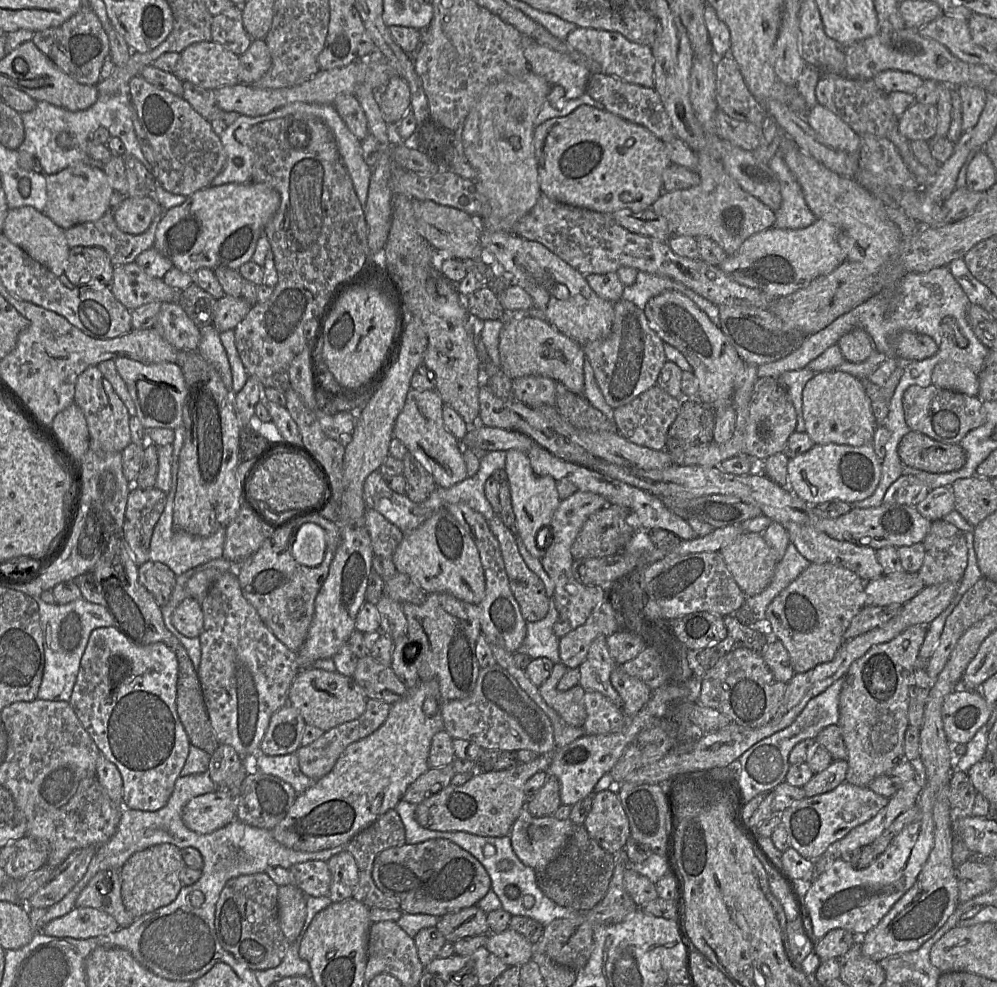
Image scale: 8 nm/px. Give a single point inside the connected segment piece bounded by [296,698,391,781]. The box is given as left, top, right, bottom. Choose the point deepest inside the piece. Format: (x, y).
(316, 760)

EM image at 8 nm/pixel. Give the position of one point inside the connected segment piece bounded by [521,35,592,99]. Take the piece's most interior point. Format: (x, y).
(558, 68)

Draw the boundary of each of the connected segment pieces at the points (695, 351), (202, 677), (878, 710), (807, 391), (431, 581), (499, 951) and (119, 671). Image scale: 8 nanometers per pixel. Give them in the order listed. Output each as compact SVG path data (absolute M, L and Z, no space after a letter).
M667 290L651 298L644 310L652 330L665 342L679 350L692 367L698 380L697 399L715 409L732 404L734 383L745 362L726 339L720 327L687 296Z
M235 571L218 576L201 602L204 627L200 638L201 662L197 675L211 726L219 744L235 749L241 758L254 758L260 749L272 715L288 704L289 689L299 673L297 652L289 650L263 623L244 597Z
M911 626L891 641L872 646L849 667L840 693L837 724L847 750L845 782L868 787L873 779L905 760L909 685L926 634L927 626Z
M838 369L817 372L804 386L802 404L805 432L815 444L872 444L877 424L860 379Z
M440 508L419 527L405 532L392 560L397 572L408 575L427 594L447 593L476 605L485 597L485 575L477 546L446 508Z
M510 928L501 933L490 933L485 947L509 967L523 966L532 959L534 954L534 944Z
M101 627L92 631L81 658L79 672L69 703L100 752L119 770L123 781L122 805L124 809L157 811L164 807L188 758L191 743L177 713L177 681L178 660L176 654L164 643L157 642L147 646L137 646L131 643L116 627Z

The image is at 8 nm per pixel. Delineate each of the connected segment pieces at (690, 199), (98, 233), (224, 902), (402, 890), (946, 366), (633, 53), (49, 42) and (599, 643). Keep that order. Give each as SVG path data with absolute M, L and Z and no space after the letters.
M698 151L696 155L700 184L688 189L663 191L651 208L667 220L673 235L710 238L727 255L733 255L750 236L774 226L775 212L744 191L725 171L720 160L704 151Z
M108 211L93 222L85 222L65 229L65 237L70 248L76 246L100 247L110 257L113 266L129 264L142 252L154 245L155 234L162 215L156 216L149 228L139 235L121 231Z
M266 872L241 875L227 881L216 904L215 931L220 945L252 971L277 967L290 946L279 924L278 889Z
M442 838L381 851L374 860L372 878L378 889L398 900L403 913L438 917L477 905L491 890L490 876L480 861Z
M953 361L938 363L932 371L931 383L938 388L969 396L977 396L979 391L978 373Z
M577 27L567 37L573 50L598 64L601 73L618 77L626 82L654 88L655 59L648 45L630 41L619 32Z
M83 5L75 15L58 27L35 32L32 42L75 81L97 86L101 80L101 68L110 53L109 38L90 6Z
M606 636L596 637L590 645L585 660L578 667L579 685L585 691L596 691L622 709L622 699L610 681L610 675L617 666L609 653Z

